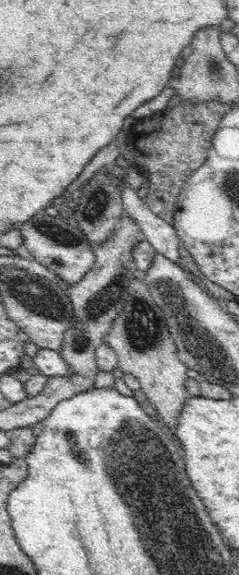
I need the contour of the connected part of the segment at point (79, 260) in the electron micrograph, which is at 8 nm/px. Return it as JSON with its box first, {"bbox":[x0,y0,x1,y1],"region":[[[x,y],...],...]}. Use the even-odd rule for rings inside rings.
{"bbox":[17,214,94,284],"region":[[[46,214],[44,219],[39,218],[37,221],[33,221],[33,223],[24,221],[22,225],[17,226],[23,238],[22,252],[34,258],[38,263],[41,263],[53,273],[60,275],[68,284],[75,284],[94,267],[93,249],[89,246],[88,242],[80,243],[80,245],[64,245],[36,229],[37,224],[41,223],[40,225],[42,225],[43,222],[50,222],[54,219],[56,217]]]}

